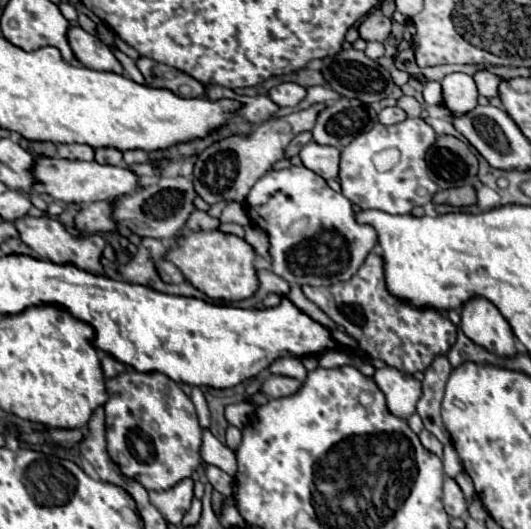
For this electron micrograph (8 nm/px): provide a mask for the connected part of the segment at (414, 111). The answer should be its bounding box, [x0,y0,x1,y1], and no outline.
[397,95,421,117]

